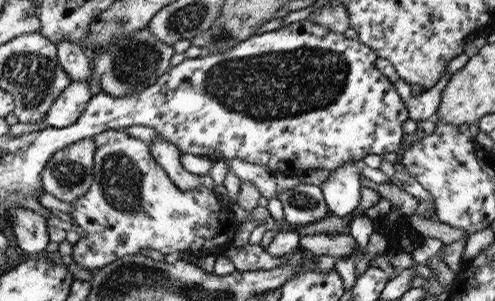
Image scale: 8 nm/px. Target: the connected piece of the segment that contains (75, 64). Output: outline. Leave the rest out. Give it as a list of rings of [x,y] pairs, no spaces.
[[[62,39],[57,46],[57,59],[64,70],[64,73],[70,77],[71,81],[88,81],[91,78],[90,57],[82,51],[79,46],[73,45],[72,41]]]

